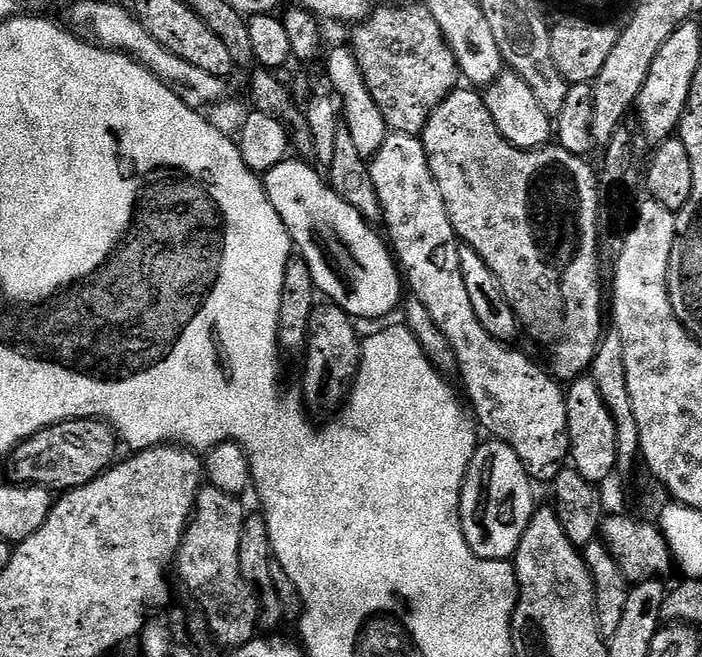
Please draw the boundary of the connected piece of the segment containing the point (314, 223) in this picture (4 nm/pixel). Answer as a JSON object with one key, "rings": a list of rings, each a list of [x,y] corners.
{"rings":[[[286,158],[278,166],[263,173],[262,183],[270,198],[270,206],[278,210],[278,218],[282,218],[290,234],[295,251],[303,256],[306,266],[310,266],[317,293],[360,322],[390,315],[399,306],[400,295],[406,292],[406,284],[385,237],[381,233],[380,237],[368,225],[367,215],[346,203],[332,188],[331,183],[321,173],[320,177],[315,172],[317,169],[311,163],[308,165],[308,162],[300,158],[292,159]]]}

